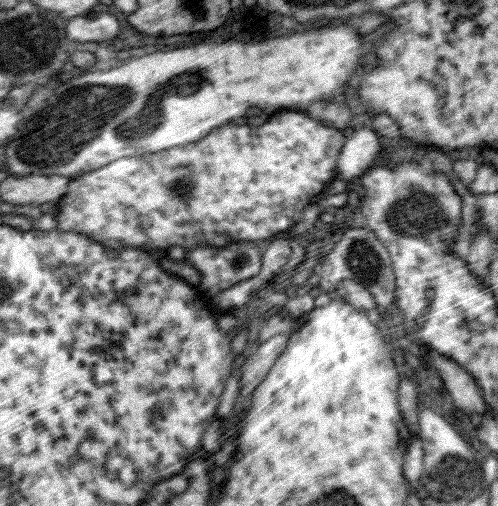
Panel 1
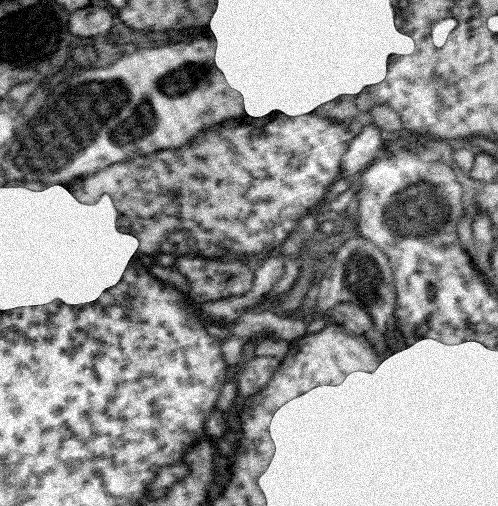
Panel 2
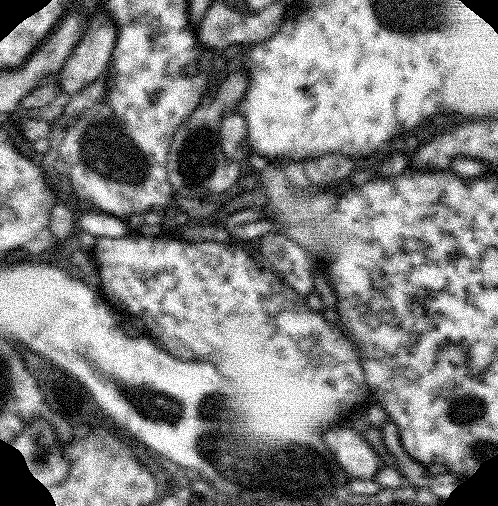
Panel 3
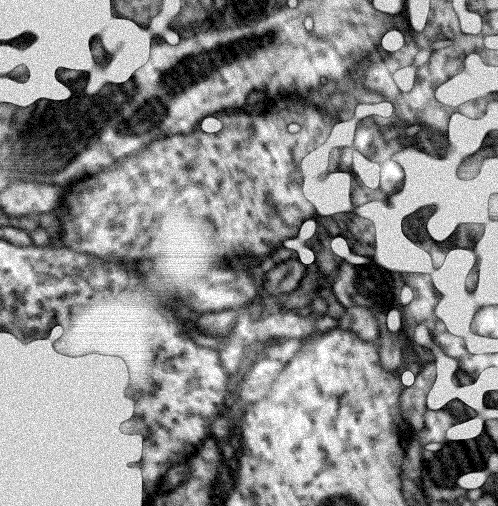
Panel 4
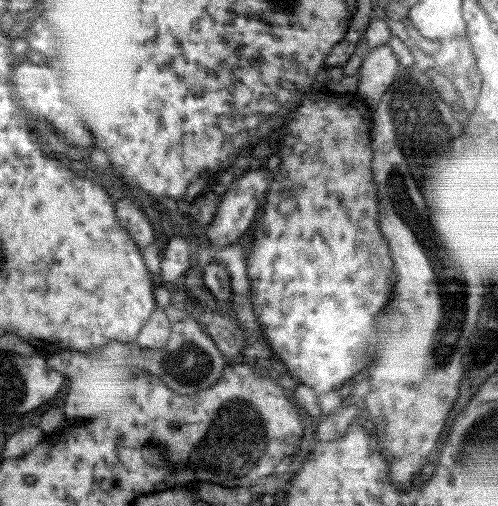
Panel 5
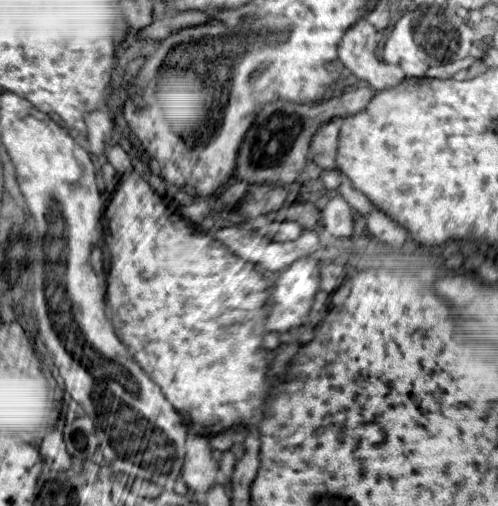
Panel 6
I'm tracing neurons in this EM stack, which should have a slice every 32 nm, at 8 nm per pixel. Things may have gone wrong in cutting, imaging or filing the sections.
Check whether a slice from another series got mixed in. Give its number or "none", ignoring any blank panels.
none

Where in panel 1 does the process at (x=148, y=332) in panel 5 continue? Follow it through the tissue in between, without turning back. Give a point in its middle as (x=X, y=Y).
(x=352, y=293)

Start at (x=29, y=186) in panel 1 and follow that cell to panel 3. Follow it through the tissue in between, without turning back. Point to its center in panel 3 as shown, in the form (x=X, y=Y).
(x=358, y=459)

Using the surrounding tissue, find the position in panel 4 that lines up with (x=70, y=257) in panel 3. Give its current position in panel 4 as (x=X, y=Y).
(x=343, y=92)

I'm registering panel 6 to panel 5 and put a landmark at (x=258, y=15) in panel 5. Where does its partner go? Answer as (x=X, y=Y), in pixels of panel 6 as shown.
(x=335, y=474)

